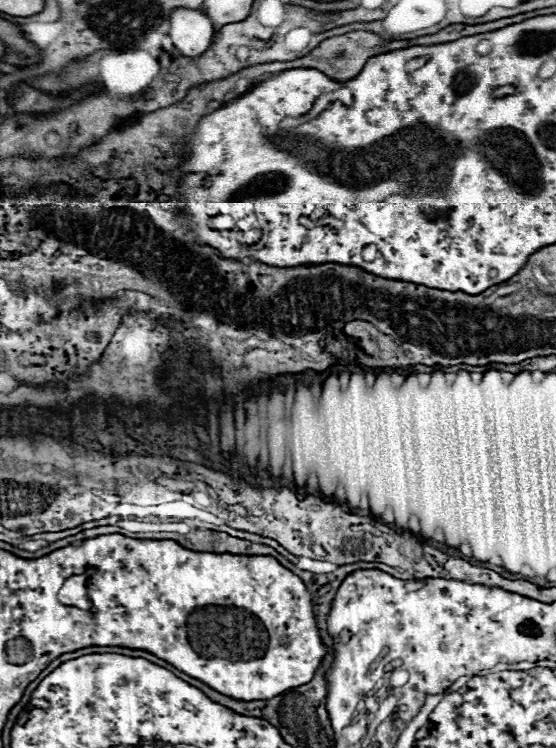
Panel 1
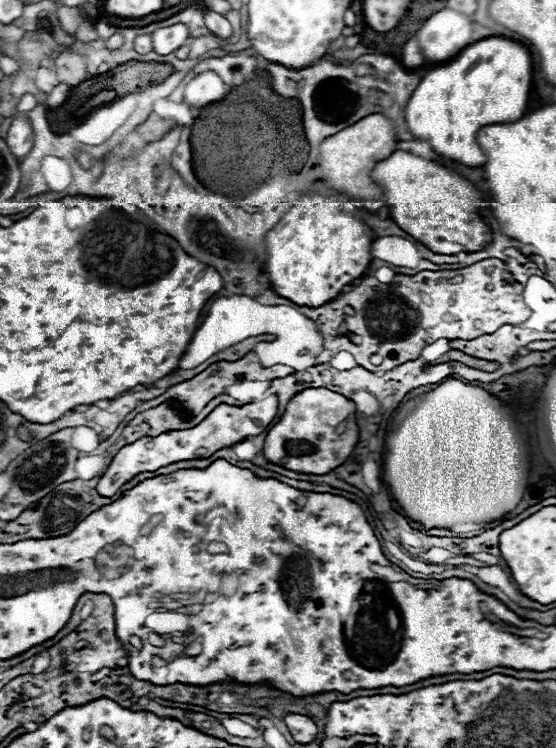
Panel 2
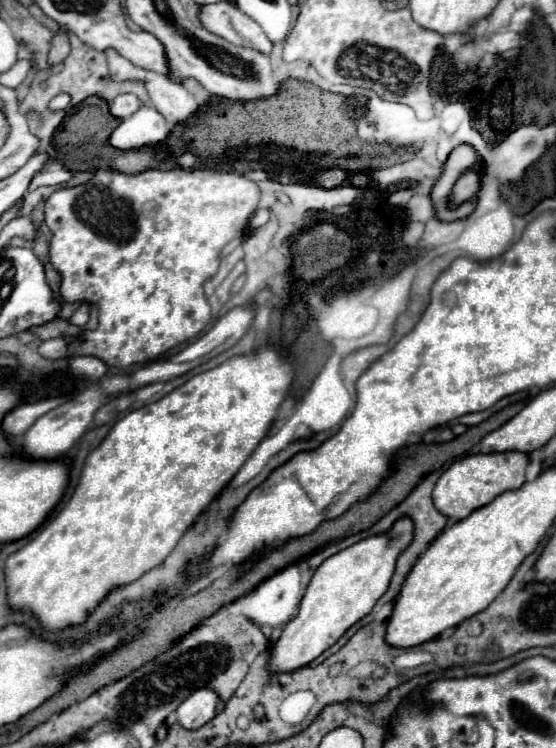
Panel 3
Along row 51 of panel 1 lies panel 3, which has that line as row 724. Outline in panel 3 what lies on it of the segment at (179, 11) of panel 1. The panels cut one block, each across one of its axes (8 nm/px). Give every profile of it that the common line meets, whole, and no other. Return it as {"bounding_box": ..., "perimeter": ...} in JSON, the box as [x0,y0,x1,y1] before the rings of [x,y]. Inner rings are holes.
{"bounding_box":[176,688,218,730],"perimeter":[[[200,688],[188,696],[176,710],[178,724],[184,730],[198,730],[216,716],[218,696],[210,688]]]}

